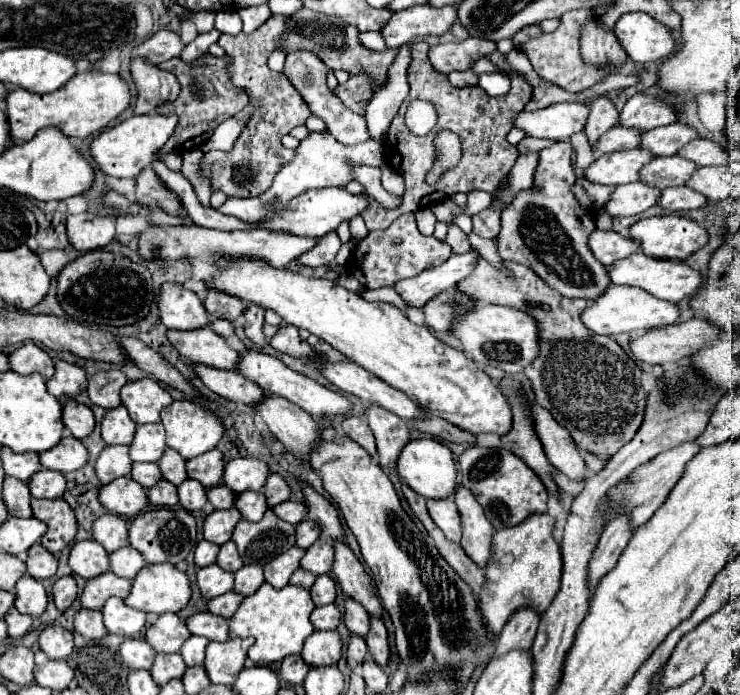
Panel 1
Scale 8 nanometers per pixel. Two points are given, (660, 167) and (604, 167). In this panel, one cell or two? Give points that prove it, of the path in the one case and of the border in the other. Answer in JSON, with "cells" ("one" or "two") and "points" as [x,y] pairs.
{"cells":"two","points":[[640,181],[641,170],[644,169],[645,166],[648,166],[649,162],[652,162],[653,158],[656,157]]}

